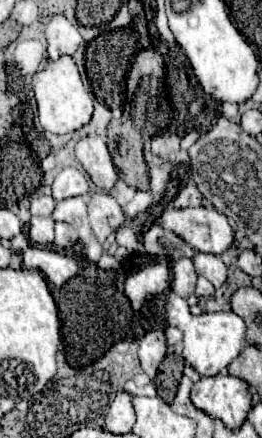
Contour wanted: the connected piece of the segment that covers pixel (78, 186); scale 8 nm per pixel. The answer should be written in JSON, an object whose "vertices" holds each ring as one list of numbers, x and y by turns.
{"vertices":[[67,167,55,177,51,189,53,189,53,199,63,201,63,199,69,199,75,195,87,195,89,185,87,185,85,175,79,169]]}

